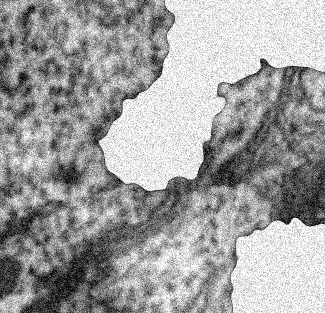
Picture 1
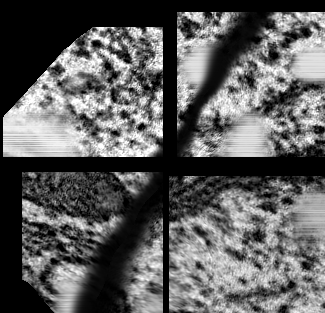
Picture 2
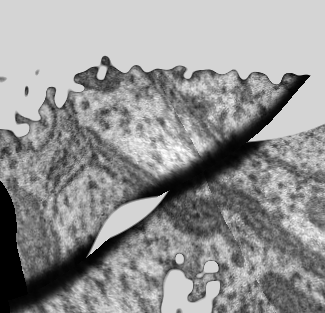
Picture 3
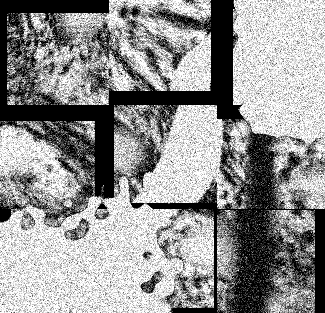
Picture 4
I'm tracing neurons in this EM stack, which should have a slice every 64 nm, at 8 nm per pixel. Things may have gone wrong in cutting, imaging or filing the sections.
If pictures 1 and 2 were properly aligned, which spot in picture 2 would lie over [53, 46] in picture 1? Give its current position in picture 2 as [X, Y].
[209, 30]

